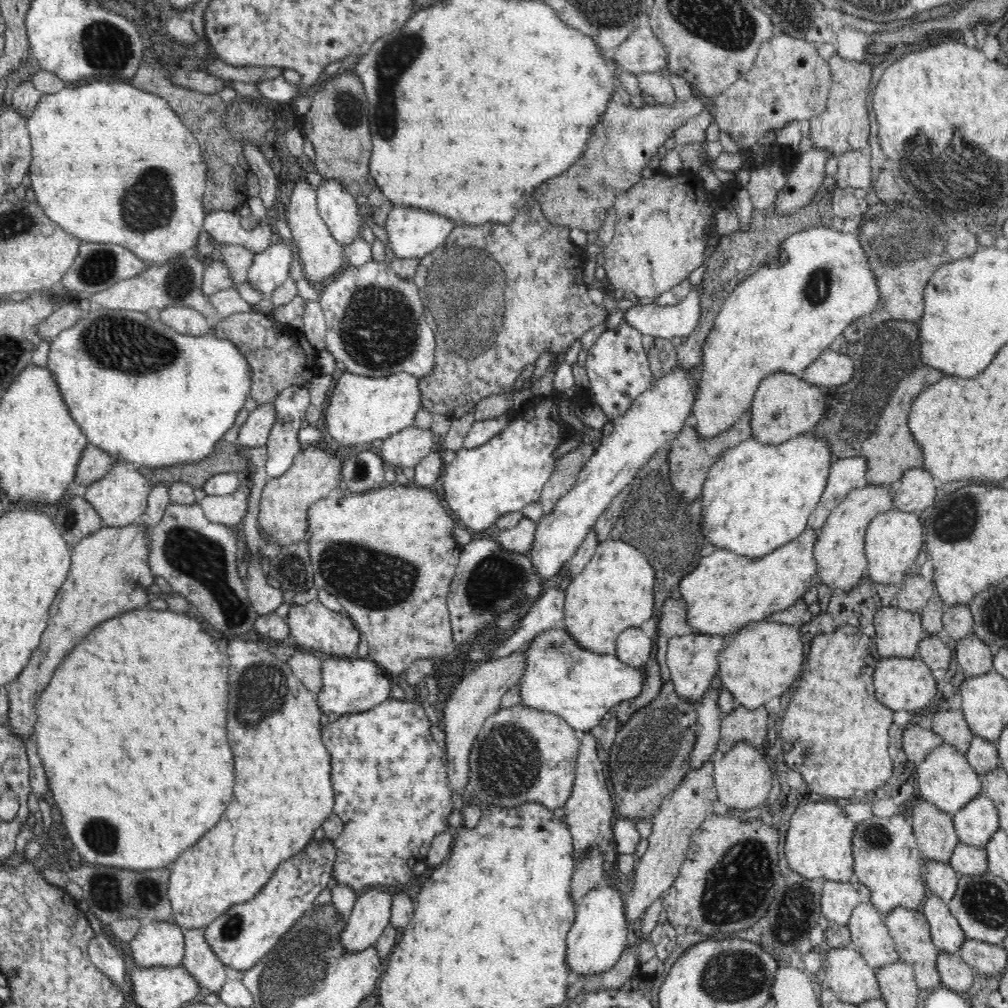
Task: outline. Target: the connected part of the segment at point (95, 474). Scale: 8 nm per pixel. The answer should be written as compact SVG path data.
M88 443L78 462L75 481L78 485L90 486L100 481L110 471L117 459L106 451Z

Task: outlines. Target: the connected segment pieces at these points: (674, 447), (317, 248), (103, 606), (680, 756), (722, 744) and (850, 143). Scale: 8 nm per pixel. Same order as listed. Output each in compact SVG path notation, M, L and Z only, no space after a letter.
M749 410L742 415L742 418L738 419L736 424L733 424L728 430L712 440L710 438L699 438L694 428L694 424L696 424L694 416L690 414L684 420L682 430L668 444L669 451L667 454L668 464L670 464L670 472L668 472L670 488L674 494L682 496L682 502L690 504L700 498L702 486L704 486L704 481L706 481L706 476L708 476L711 463L724 449L751 438L750 419L751 413Z
M298 180L290 196L290 202L284 203L282 216L291 228L297 259L302 265L302 274L306 282L323 286L332 280L345 267L343 245L334 240L326 224L320 218L315 201L316 189L310 187L307 180Z
M138 521L121 528L103 525L96 533L90 533L70 548L69 573L50 605L47 627L41 634L39 645L22 672L5 685L9 700L9 727L20 741L26 742L32 737L36 722L36 700L48 686L62 658L76 646L76 642L72 642L74 636L82 638L98 622L150 602L148 592L156 585L156 576L150 570L148 560L150 535L151 532Z
M669 679L658 696L636 710L620 727L609 750L610 782L614 786L614 804L622 818L648 819L688 772L689 752L696 740L696 704L680 698Z
M738 706L730 712L723 716L720 721L720 740L717 745L718 753L728 752L737 743L744 742L748 745L763 749L767 744L766 733L768 730L768 711L764 706L759 706L754 710L746 710L744 706Z
M832 56L829 67L832 86L826 101L826 111L805 125L813 148L832 152L834 156L852 149L868 151L870 120L866 96L868 96L872 68L869 64L862 64L862 62L848 62L840 56Z

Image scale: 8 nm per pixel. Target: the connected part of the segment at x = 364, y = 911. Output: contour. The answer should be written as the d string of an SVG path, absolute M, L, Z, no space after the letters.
M368 887L358 893L346 928L340 934L347 950L362 952L375 946L379 934L388 926L393 896L379 887Z

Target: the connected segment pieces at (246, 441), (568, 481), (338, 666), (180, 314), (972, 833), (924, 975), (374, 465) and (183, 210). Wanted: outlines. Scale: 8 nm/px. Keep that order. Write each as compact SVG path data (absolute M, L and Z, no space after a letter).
M258 404L255 410L249 412L246 422L240 424L237 444L249 448L264 446L268 433L276 419L277 416L275 416L272 404Z
M583 443L574 450L561 454L560 458L556 460L556 468L554 468L548 484L542 488L539 500L544 514L547 515L550 511L553 511L558 504L558 500L568 490L572 490L576 486L578 474L584 468L584 463L586 463L587 457L592 451L592 445Z
M323 658L321 662L322 688L316 693L319 709L324 714L358 714L366 712L390 698L390 688L395 679L384 674L384 671L370 658Z
M172 305L163 308L159 319L176 332L190 336L204 336L214 329L207 316L194 307Z
M978 794L953 814L953 825L960 843L982 847L999 829L996 805L987 794Z
M894 907L885 917L885 925L889 930L889 935L894 942L894 947L898 951L899 961L909 964L915 973L915 982L922 989L940 989L940 975L936 969L936 960L940 953L932 943L930 936L930 927L927 918L920 910L908 910L906 907Z
M369 446L361 447L356 453L346 456L342 481L346 482L350 493L378 490L386 485L384 475L387 467L377 450Z
M128 80L116 82L90 81L81 84L68 85L56 94L41 95L28 123L28 134L31 144L31 161L29 175L36 201L43 213L55 222L62 230L78 238L82 243L116 244L133 252L140 260L151 267L164 266L178 258L190 255L198 242L198 234L203 230L206 216L202 204L205 182L207 181L207 166L202 158L201 146L197 138L190 134L188 127L168 106L168 103L148 90L132 86Z

